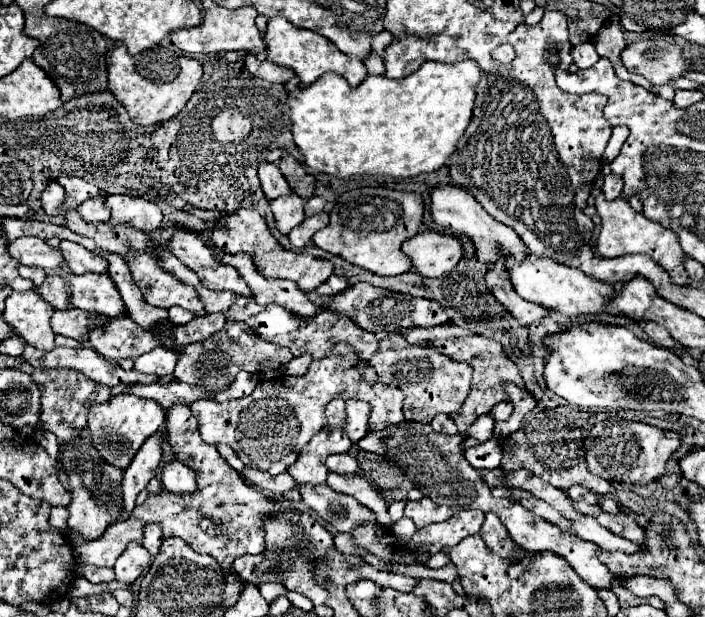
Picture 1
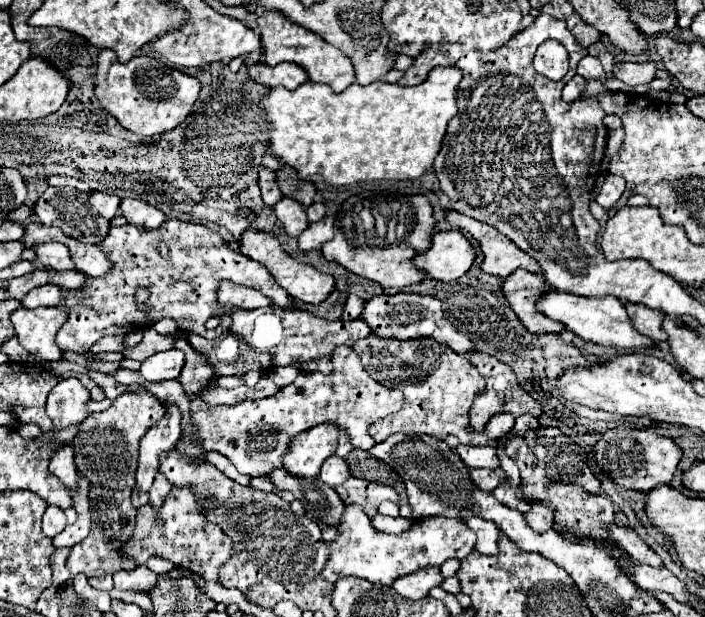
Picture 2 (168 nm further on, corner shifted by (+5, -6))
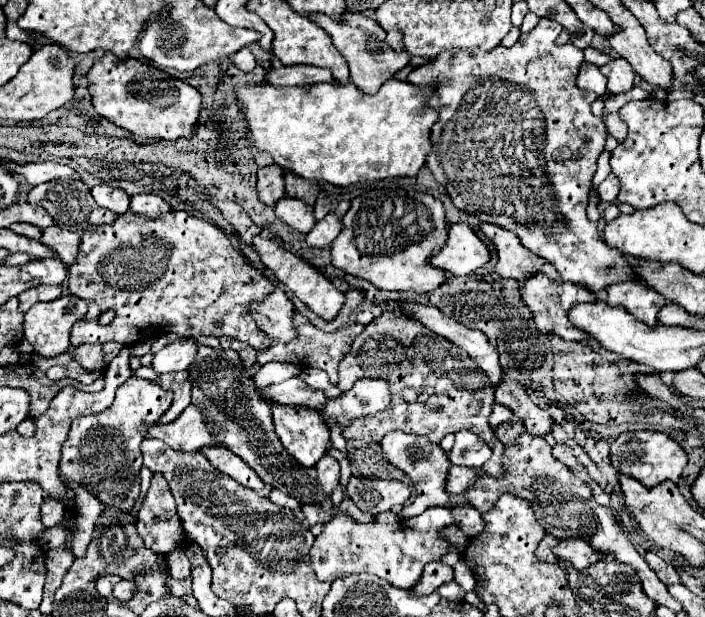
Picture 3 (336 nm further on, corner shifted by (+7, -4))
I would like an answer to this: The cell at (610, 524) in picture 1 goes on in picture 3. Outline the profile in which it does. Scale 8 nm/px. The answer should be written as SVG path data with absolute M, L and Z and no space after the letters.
M648 552L644 558L646 558L646 562L650 564L650 568L658 574L658 578L660 578L666 586L676 584L676 582L682 582L680 576L678 576L678 572L676 572L676 568L674 568L672 564L668 564L666 560L658 558L654 552Z

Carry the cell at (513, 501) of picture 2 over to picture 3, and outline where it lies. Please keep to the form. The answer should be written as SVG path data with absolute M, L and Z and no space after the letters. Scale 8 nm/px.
M388 310L374 318L364 332L356 336L348 356L340 362L338 386L354 384L360 378L386 380L392 400L384 412L356 418L348 424L342 434L346 440L380 442L388 432L400 430L406 434L426 436L430 442L438 444L446 434L458 432L466 426L470 432L484 438L494 452L488 464L482 466L482 472L490 476L500 476L504 472L500 460L504 446L488 426L488 416L494 406L494 388L462 348L452 346L424 324L400 314L398 310Z

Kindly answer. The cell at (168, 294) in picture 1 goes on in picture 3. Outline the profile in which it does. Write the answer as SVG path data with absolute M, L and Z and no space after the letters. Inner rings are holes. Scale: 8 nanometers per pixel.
M128 210L110 224L92 226L90 230L82 232L76 262L68 266L68 288L74 296L88 300L88 314L72 328L72 346L104 344L110 340L134 346L140 340L156 338L168 332L186 338L196 338L200 334L232 336L256 350L266 348L270 342L264 332L258 332L258 326L250 316L250 304L262 302L274 292L276 286L248 264L248 260L232 246L230 238L218 226L188 212L172 210L152 220ZM108 308L116 310L116 318L110 326L100 326L98 316Z

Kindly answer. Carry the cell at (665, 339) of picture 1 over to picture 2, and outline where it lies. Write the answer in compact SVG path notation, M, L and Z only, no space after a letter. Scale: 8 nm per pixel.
M626 302L624 304L626 310L628 310L628 316L634 324L634 328L644 334L646 338L652 338L654 344L660 344L660 342L666 342L666 332L662 330L662 318L664 314L660 310L650 310L646 306L638 306L638 304L630 304Z

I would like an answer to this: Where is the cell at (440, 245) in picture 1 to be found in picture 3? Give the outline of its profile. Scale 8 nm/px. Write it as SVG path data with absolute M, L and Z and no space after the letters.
M466 222L452 224L446 246L436 256L432 256L432 264L452 276L470 274L482 268L488 260L488 246L476 236L476 232Z

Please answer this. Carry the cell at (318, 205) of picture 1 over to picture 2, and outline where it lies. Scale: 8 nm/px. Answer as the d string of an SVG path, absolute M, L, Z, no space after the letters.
M314 202L312 206L306 208L306 214L308 214L308 220L310 220L310 222L318 222L318 220L324 218L324 214L326 214L326 206L320 204L320 202Z

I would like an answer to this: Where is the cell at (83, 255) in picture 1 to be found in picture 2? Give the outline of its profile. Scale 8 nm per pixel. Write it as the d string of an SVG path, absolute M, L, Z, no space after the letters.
M50 242L50 244L42 244L42 246L34 246L38 260L50 268L50 270L74 270L74 262L70 258L70 250L66 250L66 246L58 244L58 242Z

